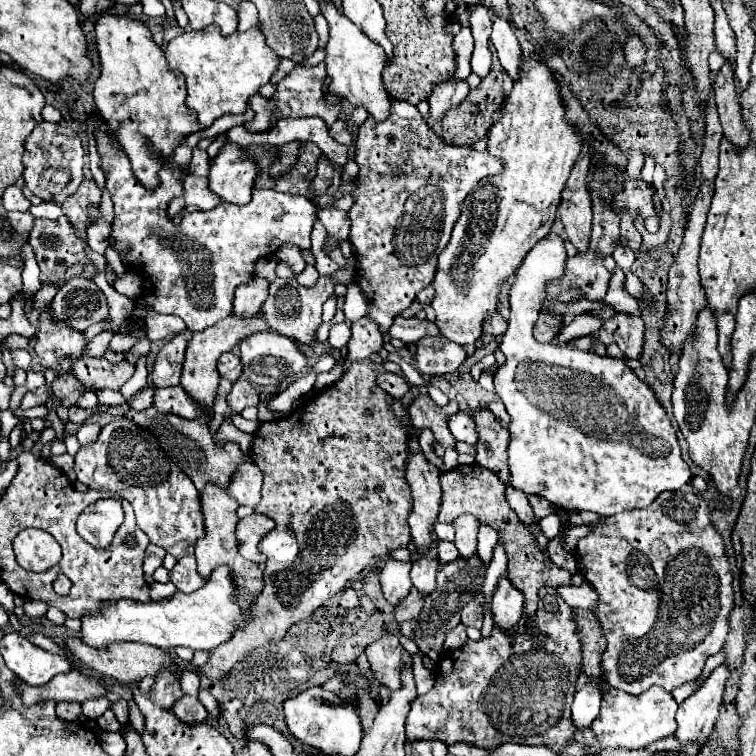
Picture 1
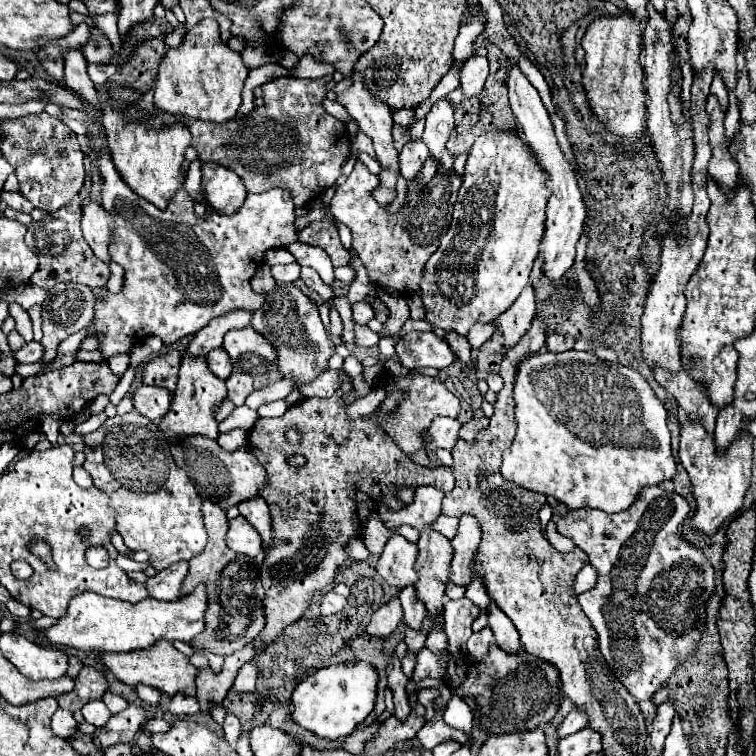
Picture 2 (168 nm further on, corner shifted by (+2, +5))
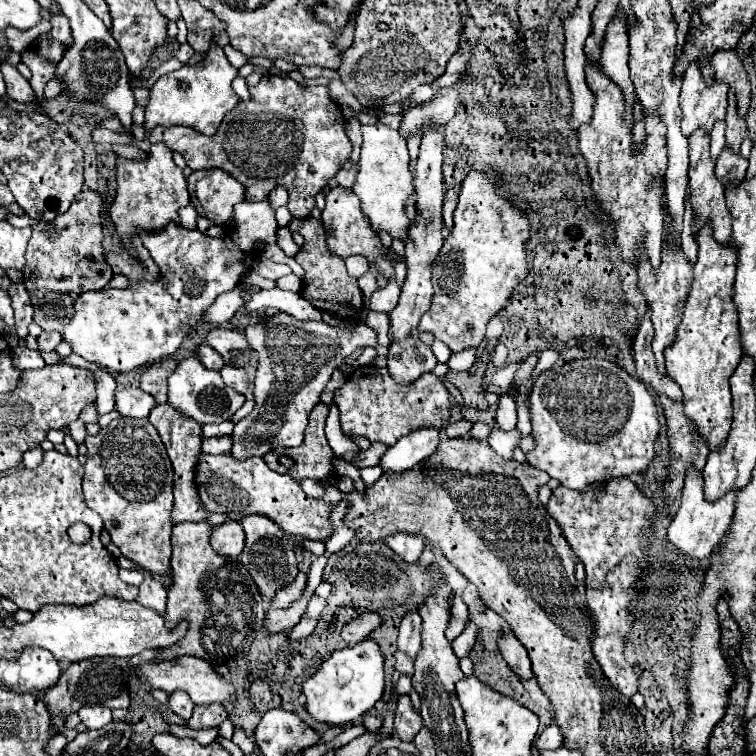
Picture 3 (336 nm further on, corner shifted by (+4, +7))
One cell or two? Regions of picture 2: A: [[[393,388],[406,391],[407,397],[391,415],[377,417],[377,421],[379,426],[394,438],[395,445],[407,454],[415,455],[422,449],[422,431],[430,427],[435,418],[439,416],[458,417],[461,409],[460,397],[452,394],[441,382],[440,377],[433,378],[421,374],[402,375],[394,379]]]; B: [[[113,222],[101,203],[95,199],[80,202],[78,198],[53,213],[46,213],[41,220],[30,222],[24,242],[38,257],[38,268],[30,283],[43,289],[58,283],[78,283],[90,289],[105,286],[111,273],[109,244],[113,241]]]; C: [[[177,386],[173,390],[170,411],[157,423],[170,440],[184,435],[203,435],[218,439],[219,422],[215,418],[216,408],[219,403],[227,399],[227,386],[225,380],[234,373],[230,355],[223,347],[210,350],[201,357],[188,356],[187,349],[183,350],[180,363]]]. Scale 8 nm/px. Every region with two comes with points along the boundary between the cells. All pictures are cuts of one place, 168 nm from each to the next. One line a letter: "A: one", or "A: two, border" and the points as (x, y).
A: one
B: two, border (81, 202), (80, 228), (83, 237), (93, 253), (99, 259), (108, 263)
C: two, border (206, 355), (205, 362), (207, 367), (224, 381)

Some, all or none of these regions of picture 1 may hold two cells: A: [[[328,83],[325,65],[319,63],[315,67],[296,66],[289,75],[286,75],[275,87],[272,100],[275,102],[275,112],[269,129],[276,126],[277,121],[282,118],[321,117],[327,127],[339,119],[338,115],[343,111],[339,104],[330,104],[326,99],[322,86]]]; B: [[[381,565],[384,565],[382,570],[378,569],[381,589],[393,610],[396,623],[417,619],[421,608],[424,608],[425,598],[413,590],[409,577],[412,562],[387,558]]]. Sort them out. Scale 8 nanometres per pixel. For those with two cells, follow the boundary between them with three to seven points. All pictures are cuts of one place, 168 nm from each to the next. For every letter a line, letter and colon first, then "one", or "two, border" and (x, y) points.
A: one
B: two, border (412, 590), (402, 599), (391, 607)

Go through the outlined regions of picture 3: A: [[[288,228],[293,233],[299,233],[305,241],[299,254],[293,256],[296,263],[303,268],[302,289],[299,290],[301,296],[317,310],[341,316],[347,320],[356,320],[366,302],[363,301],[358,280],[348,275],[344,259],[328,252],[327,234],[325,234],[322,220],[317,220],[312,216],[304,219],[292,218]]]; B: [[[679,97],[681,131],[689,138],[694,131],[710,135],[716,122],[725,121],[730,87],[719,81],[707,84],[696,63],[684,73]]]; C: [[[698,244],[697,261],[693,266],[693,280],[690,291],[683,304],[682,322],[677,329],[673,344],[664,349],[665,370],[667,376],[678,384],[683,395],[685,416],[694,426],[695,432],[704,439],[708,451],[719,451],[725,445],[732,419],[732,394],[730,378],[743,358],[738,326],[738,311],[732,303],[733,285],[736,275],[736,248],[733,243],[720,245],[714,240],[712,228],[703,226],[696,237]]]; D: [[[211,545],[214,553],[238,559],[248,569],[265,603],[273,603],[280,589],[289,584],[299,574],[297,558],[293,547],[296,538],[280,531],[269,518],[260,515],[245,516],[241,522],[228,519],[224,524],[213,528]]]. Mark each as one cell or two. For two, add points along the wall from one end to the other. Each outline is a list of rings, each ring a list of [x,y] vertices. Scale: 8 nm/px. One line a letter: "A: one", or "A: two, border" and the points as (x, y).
A: one
B: one
C: one
D: two, border (239, 522), (244, 533), (244, 545), (237, 558)

